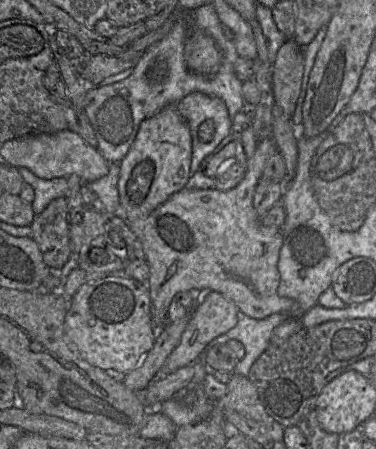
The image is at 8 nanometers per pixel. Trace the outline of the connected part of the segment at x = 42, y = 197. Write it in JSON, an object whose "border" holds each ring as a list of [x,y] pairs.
{"border":[[[21,167],[18,171],[24,182],[34,190],[34,201],[31,204],[35,216],[38,216],[54,199],[66,197],[68,193],[67,178],[45,180],[34,175],[29,169]]]}

